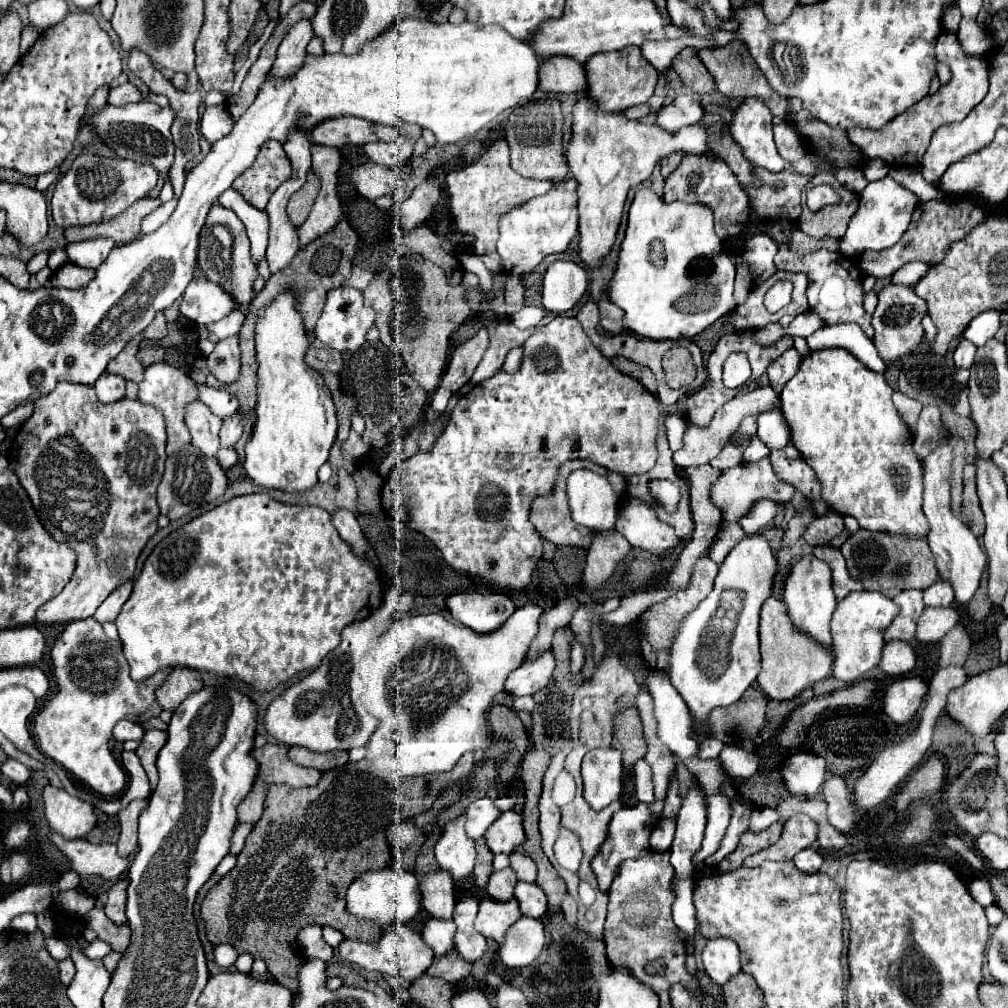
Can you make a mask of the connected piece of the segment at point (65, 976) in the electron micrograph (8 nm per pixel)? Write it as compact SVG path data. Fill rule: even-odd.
M72 959L60 961L60 979L62 979L64 985L70 985L70 981L74 979L74 973L76 973L76 969L74 969Z

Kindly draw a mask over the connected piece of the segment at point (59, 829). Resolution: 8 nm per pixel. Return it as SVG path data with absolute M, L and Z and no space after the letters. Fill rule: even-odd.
M46 785L42 791L44 813L52 831L64 839L86 837L96 825L96 813L90 803L68 795L64 789Z

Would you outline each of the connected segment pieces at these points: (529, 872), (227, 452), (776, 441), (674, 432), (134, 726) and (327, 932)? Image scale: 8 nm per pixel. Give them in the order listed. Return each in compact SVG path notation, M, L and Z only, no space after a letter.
M522 851L510 853L510 867L516 871L520 881L526 881L526 883L536 881L536 865L526 853L522 853Z
M230 447L230 449L220 449L216 457L218 457L218 461L220 461L220 465L222 465L224 469L230 469L230 467L238 461L238 451L232 449L232 447Z
M778 409L768 411L768 413L760 413L760 417L758 417L758 437L770 451L784 449L788 445L788 441L790 441L788 423Z
M668 413L666 415L666 433L668 433L668 441L670 441L670 449L672 451L682 447L684 431L686 431L686 419L682 415Z
M122 719L122 721L118 721L118 723L114 725L112 735L114 735L114 739L118 739L118 741L128 741L128 739L140 741L142 735L144 735L144 729L142 729L138 723L132 723L132 721Z
M322 927L322 931L324 931L324 941L328 943L328 945L332 945L334 949L340 945L340 941L344 939L344 935L338 931L338 929L334 929L334 927Z

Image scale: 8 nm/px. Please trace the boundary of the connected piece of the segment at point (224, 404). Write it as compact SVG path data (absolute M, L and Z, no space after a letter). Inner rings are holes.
M204 385L200 389L200 401L210 407L210 411L218 417L230 417L238 411L238 399L224 387L218 389L206 389Z

